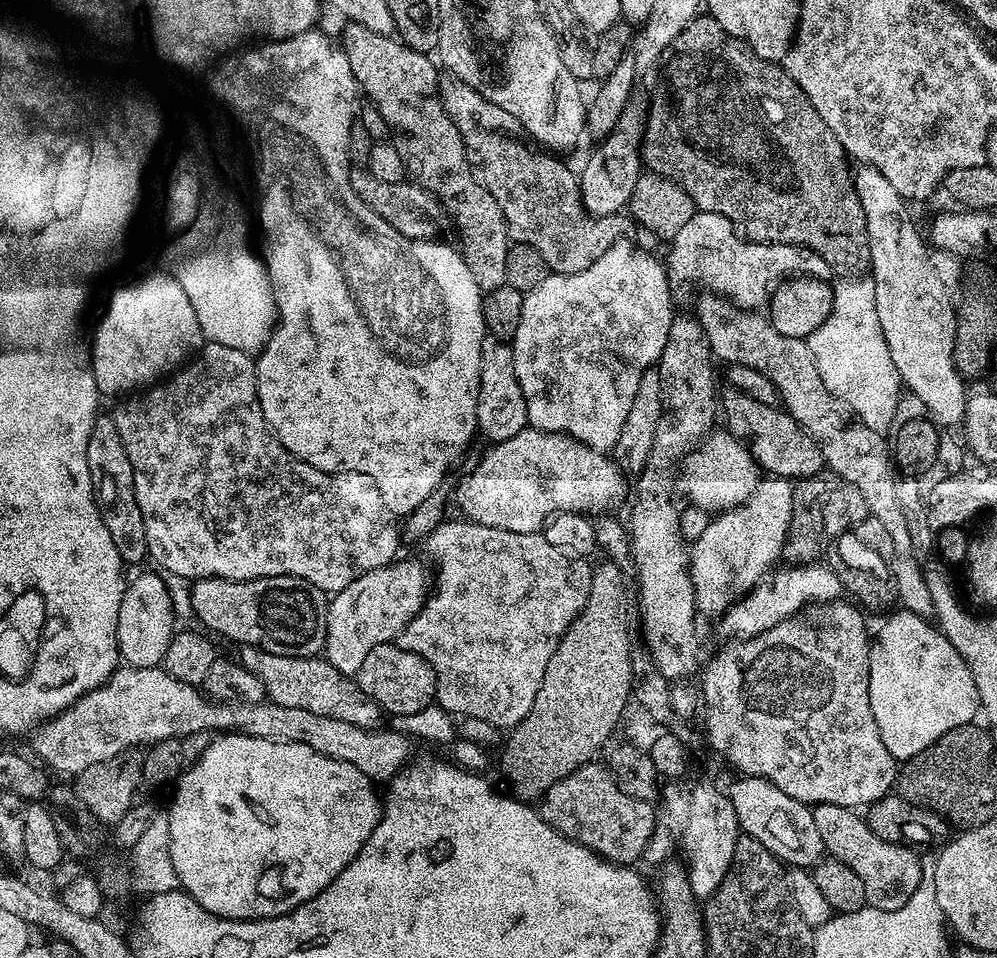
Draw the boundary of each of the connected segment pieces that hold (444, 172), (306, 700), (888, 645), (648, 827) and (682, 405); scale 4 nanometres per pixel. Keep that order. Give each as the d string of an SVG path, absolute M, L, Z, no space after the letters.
M345 23L342 47L348 55L361 93L386 118L398 154L402 154L404 171L415 183L435 196L460 231L458 251L463 256L481 293L493 292L504 284L506 254L510 237L502 206L494 202L494 194L480 185L472 171L466 151L466 138L454 126L440 100L441 73L427 52L419 52L396 38L379 36L361 24Z
M247 646L239 649L238 659L250 674L262 682L264 695L278 706L294 706L297 710L310 710L314 714L326 714L326 718L339 718L350 726L363 728L381 727L382 709L362 689L355 679L343 676L329 660L320 656L283 656L270 654L260 648Z
M903 610L893 611L888 618L870 644L870 710L874 710L886 750L903 762L926 750L942 734L973 723L980 712L980 699L974 674L935 623Z
M600 762L584 764L578 770L574 770L574 774L554 782L554 786L547 788L540 797L538 811L540 817L550 826L554 826L554 830L558 830L563 836L569 836L571 840L586 846L591 852L597 852L603 860L611 860L614 864L625 866L635 865L637 863L635 860L639 861L643 857L644 847L648 845L648 839L658 827L657 809L649 801L626 794L616 785L607 767Z
M673 315L670 322L670 338L666 338L666 347L658 361L658 371L662 382L662 418L658 418L658 430L654 430L654 442L650 446L650 454L644 463L644 469L634 480L634 496L632 517L626 520L632 546L632 562L634 575L640 589L640 632L642 643L652 655L658 670L670 682L680 682L700 664L700 640L696 637L696 599L692 586L690 571L690 548L683 534L680 533L680 508L672 501L678 492L678 469L681 460L713 431L715 420L718 420L718 388L716 392L716 376L712 373L714 357L710 342L705 338L700 321L695 315Z

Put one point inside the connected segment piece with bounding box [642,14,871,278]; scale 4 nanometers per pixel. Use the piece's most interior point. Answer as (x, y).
(740, 136)

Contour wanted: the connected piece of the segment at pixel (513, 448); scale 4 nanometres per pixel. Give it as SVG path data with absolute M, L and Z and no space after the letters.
M526 427L514 438L506 438L506 442L501 444L492 444L489 452L480 460L480 465L469 474L463 481L462 479L456 485L454 504L460 507L459 515L463 519L482 526L490 526L498 530L514 530L518 534L530 534L531 532L540 532L544 525L559 512L583 512L585 514L612 514L617 510L616 507L624 500L624 495L629 495L630 480L623 468L616 463L615 459L607 451L591 448L589 444L584 444L580 440L575 440L572 436L567 436L561 432L544 432L541 428Z

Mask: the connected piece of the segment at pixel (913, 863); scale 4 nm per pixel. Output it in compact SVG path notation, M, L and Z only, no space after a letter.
M817 804L812 808L812 817L814 818L814 827L818 830L818 835L824 843L824 851L831 859L841 860L846 866L850 866L854 870L854 874L858 874L858 878L862 878L862 886L866 886L866 898L868 899L867 907L877 908L878 910L898 910L902 906L906 906L906 902L910 902L910 898L914 894L914 890L918 890L920 885L920 877L922 869L920 869L920 860L915 856L911 847L895 844L894 842L886 842L882 838L878 838L878 834L874 834L874 830L870 830L867 819L863 815L857 814L853 809L843 808L842 806L834 806L833 804Z

